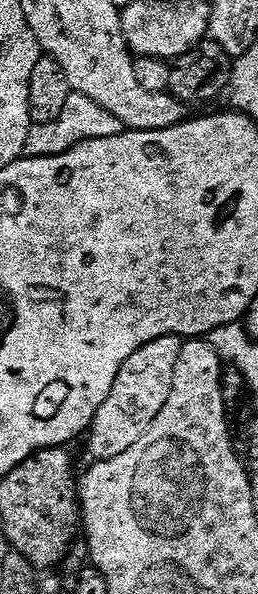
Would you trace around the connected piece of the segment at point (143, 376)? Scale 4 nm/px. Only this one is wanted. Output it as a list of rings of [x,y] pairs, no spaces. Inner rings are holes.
[[[177,335],[157,337],[157,341],[141,345],[141,349],[137,349],[137,353],[121,365],[121,373],[117,373],[117,381],[113,381],[113,389],[109,389],[109,397],[105,397],[105,405],[97,409],[97,417],[85,439],[92,460],[121,457],[125,449],[137,445],[137,441],[145,437],[149,425],[157,421],[157,413],[161,413],[165,401],[169,401],[169,389],[173,389],[173,369],[177,369],[183,345],[184,340]]]

